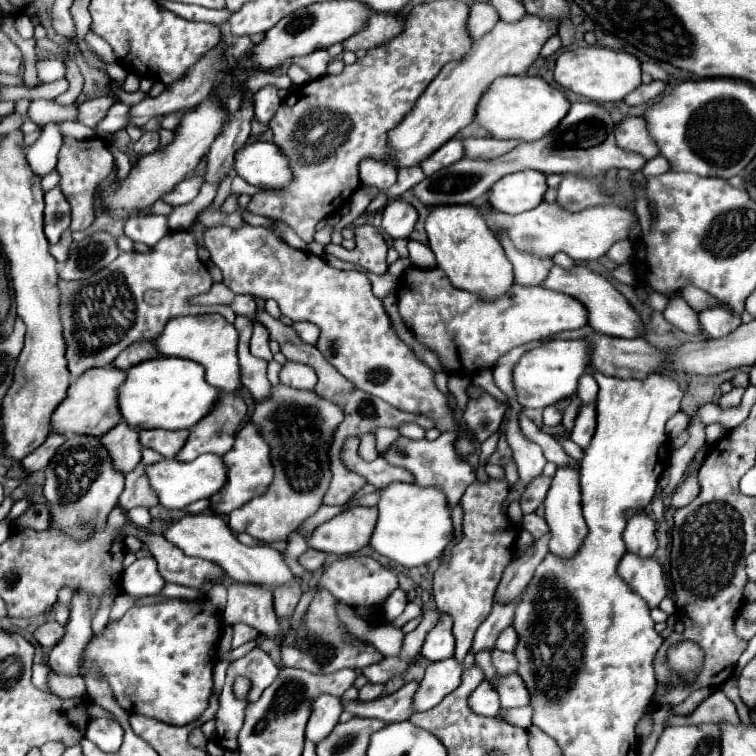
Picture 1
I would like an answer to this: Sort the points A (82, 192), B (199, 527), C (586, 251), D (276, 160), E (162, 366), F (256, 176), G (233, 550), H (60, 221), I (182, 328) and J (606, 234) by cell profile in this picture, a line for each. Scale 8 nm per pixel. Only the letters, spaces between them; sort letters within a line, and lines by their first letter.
A
B G
C J
D F
E
H
I

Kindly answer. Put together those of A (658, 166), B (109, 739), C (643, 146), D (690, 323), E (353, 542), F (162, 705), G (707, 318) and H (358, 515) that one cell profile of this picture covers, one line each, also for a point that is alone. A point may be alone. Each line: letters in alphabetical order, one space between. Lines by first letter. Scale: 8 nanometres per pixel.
A
B
C
D
E H
F
G

